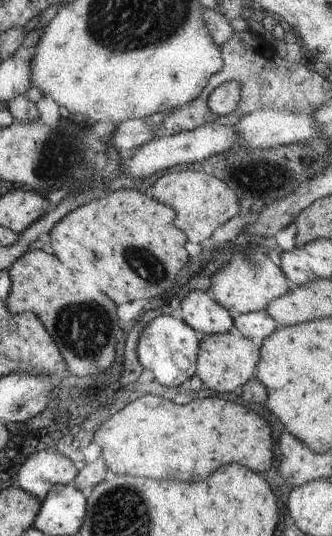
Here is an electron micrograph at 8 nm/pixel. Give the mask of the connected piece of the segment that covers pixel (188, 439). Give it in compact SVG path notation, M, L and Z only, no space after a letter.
M151 394L139 396L137 401L125 405L113 417L109 417L95 432L94 442L102 447L102 455L106 466L114 474L146 477L149 479L179 479L179 481L203 481L217 467L225 463L247 465L254 472L267 471L273 463L276 451L273 448L273 432L271 424L262 416L247 411L247 407L217 397L184 399L191 401L181 407L173 400L160 398Z

